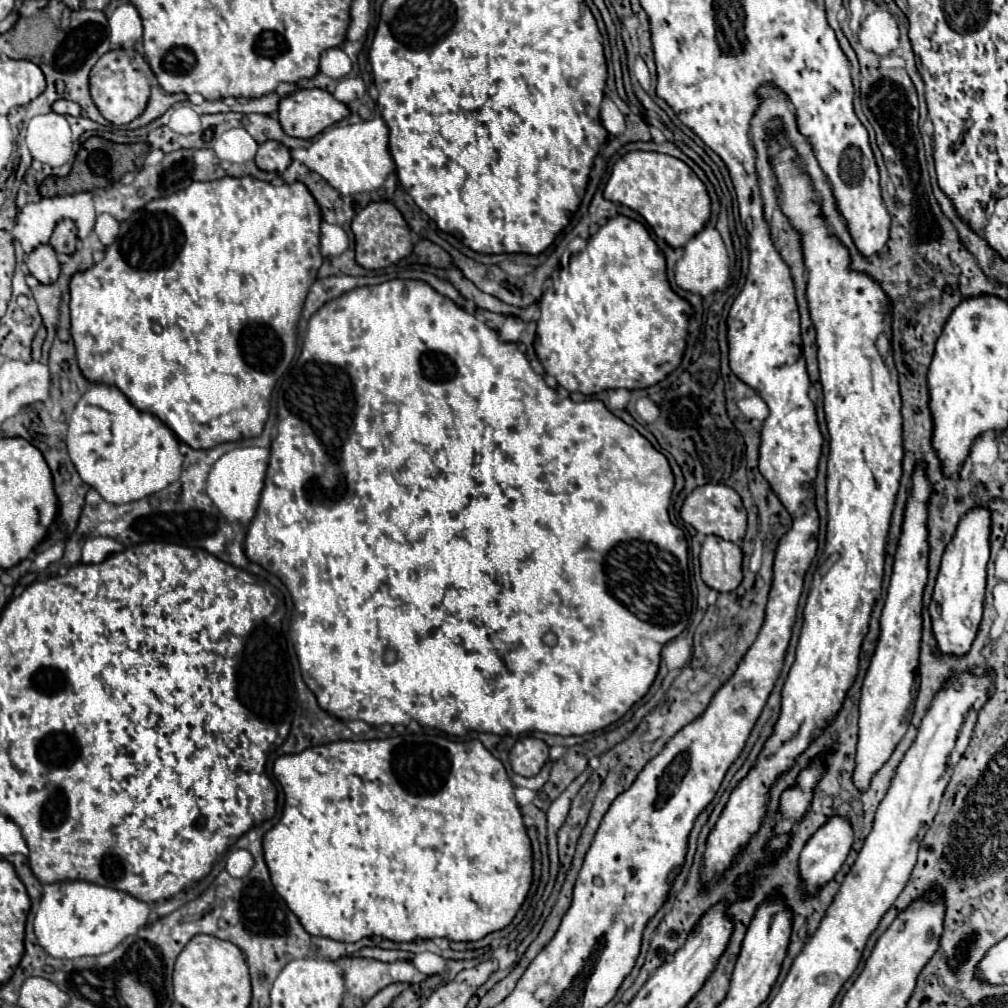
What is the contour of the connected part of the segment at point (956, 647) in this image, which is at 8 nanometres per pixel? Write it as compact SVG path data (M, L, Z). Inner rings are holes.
M981 507L971 509L961 519L953 541L943 553L933 599L929 605L931 627L939 655L951 655L951 657L967 655L977 635L983 615L983 597L985 597L985 579L987 579L985 567L989 561L989 525L991 525L989 511Z

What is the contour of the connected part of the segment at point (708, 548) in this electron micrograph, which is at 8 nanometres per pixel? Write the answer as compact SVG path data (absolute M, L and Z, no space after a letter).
M707 535L699 553L701 579L707 587L719 593L735 591L743 579L741 561L743 553L739 545L715 535Z

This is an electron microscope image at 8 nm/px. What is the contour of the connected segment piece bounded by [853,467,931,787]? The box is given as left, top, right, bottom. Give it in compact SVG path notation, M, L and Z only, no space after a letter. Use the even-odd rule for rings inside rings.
M923 467L913 473L913 487L905 509L903 533L895 553L895 565L887 601L881 615L881 637L871 657L871 665L863 679L861 701L859 701L859 743L857 743L857 767L853 781L857 787L867 787L873 771L889 759L895 745L905 735L913 715L913 687L917 681L919 663L919 641L921 641L921 599L927 581L927 503L929 503L929 481Z

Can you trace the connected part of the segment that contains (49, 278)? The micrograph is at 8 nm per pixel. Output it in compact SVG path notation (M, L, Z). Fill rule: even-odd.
M41 245L29 253L27 259L29 273L39 283L53 283L59 277L59 261L55 257L55 251L51 245Z

